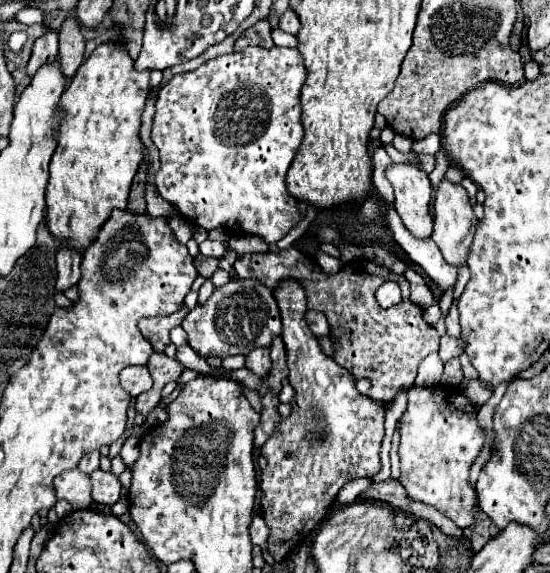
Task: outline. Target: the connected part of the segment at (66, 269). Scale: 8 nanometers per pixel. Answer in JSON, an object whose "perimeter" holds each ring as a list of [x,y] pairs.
{"perimeter":[[[63,247],[57,253],[57,293],[65,293],[69,287],[75,287],[81,279],[81,253],[71,249],[71,247]]]}

